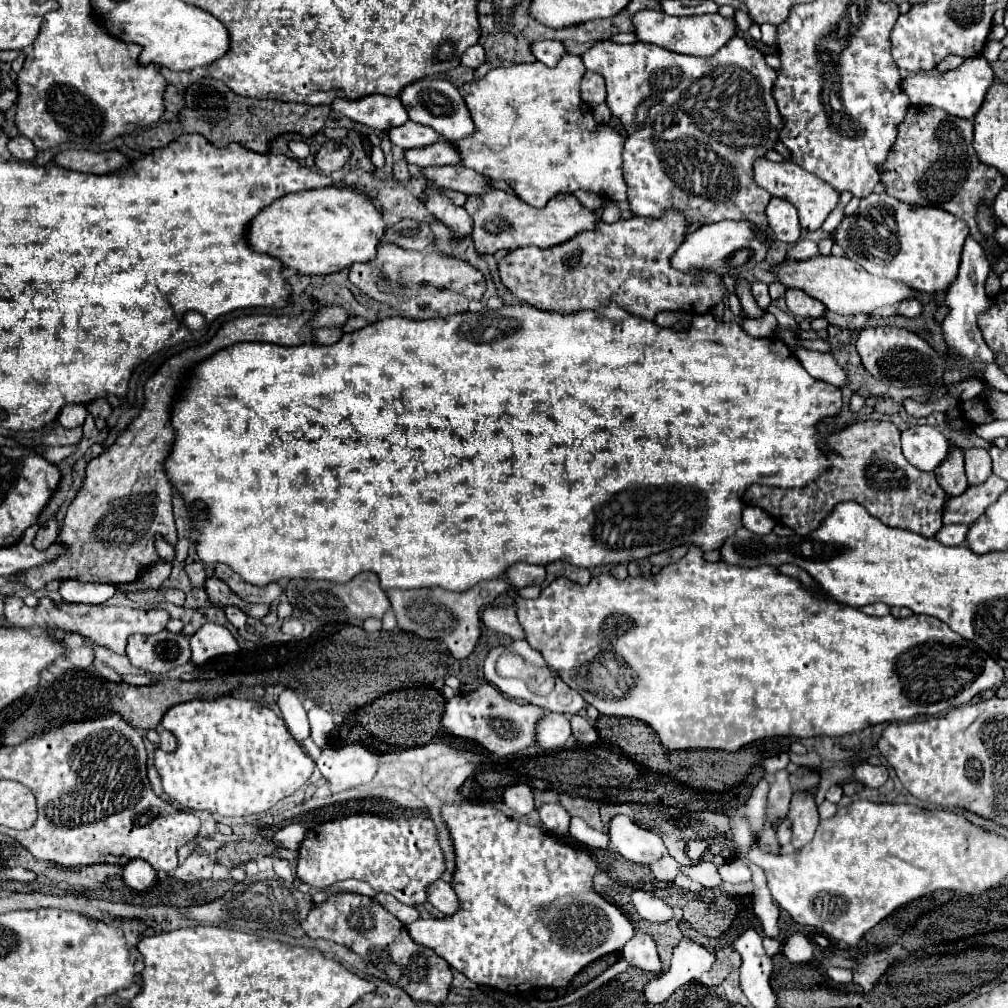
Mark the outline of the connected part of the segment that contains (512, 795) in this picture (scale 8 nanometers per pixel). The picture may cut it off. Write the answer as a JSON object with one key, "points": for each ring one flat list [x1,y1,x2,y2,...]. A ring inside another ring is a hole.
{"points":[[513,785,507,787,503,793,503,801,509,809,513,809,519,815,529,815,535,805,533,805,533,789,529,785]]}

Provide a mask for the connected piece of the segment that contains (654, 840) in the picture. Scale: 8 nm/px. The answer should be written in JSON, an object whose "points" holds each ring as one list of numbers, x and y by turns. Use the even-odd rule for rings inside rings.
{"points":[[617,815,611,821,609,835,613,849,621,853,627,861,639,865,651,865,667,855,667,847,657,833,637,827,625,815]]}

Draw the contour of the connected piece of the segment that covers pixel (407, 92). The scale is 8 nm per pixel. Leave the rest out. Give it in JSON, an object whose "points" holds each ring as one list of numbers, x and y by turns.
{"points":[[421,79,417,83,411,83,407,85,399,99,405,103,407,111,409,111,409,119,417,121,417,123,423,123,423,125,429,125,433,127,441,137,449,139,449,141,459,141,467,135,473,133,475,125,473,125,473,119,471,119,471,113,459,93,459,89,449,83,449,81,429,81,429,79]]}

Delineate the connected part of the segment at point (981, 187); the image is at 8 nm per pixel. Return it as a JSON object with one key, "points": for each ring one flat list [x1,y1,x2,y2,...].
{"points":[[911,105,905,121,897,127,893,149,885,165,881,165,881,183,885,185,885,193,899,201,907,201,909,205,933,205,953,213,963,219,971,235,983,243,975,211,979,201,993,203,995,195,1005,185,1005,177,977,159,973,149,973,121,953,117,937,107]]}

